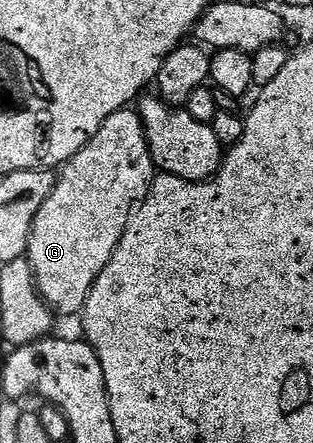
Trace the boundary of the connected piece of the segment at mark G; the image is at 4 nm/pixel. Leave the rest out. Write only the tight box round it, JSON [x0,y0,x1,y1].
[27,107,155,315]

